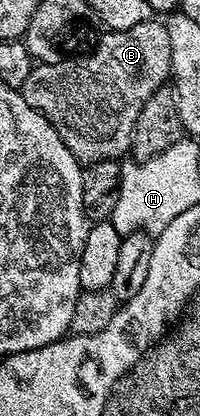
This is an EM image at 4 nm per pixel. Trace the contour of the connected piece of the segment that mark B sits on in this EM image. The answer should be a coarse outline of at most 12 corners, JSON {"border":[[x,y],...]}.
{"border":[[168,28],[36,63],[24,99],[81,164],[131,152],[172,70]]}

